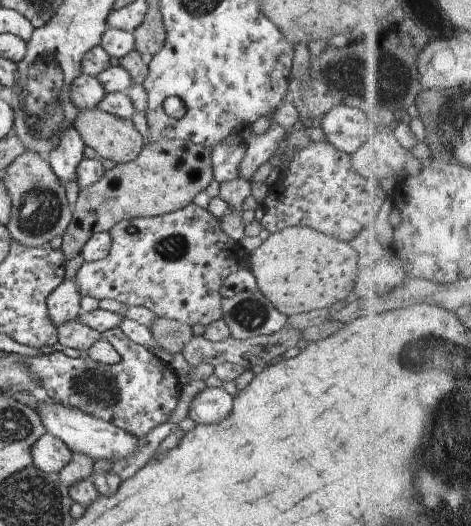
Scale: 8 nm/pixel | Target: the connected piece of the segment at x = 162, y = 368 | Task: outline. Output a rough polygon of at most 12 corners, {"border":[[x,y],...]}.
{"border":[[108,330],[112,365],[24,356],[48,397],[142,438],[168,422],[170,363]]}

